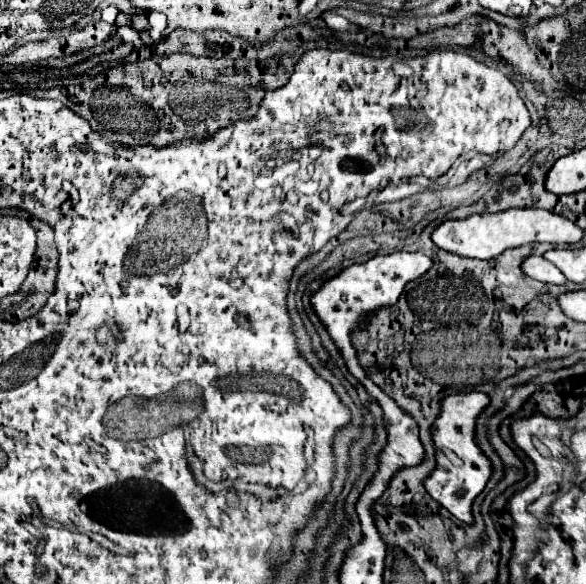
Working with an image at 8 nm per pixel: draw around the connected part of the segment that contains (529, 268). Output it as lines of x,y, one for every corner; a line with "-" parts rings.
529,257
529,259
525,259
523,271
529,277
533,277
537,281
543,281
543,283
555,283
555,285
565,285
567,283
565,275
553,263
549,263
545,257

